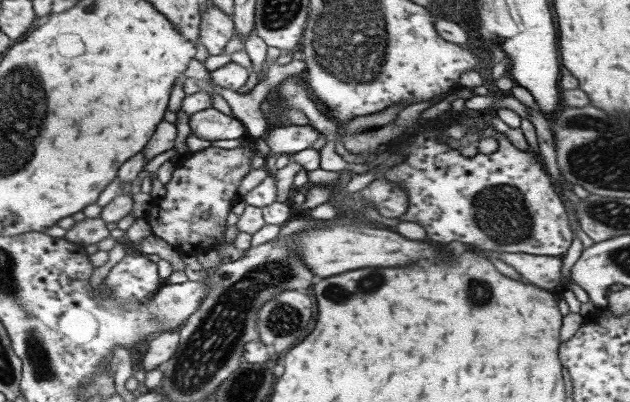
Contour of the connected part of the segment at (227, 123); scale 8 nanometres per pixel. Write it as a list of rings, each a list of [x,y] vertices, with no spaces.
[[[209,107],[188,117],[191,134],[204,140],[230,140],[244,134],[244,126],[236,118],[225,116]]]

